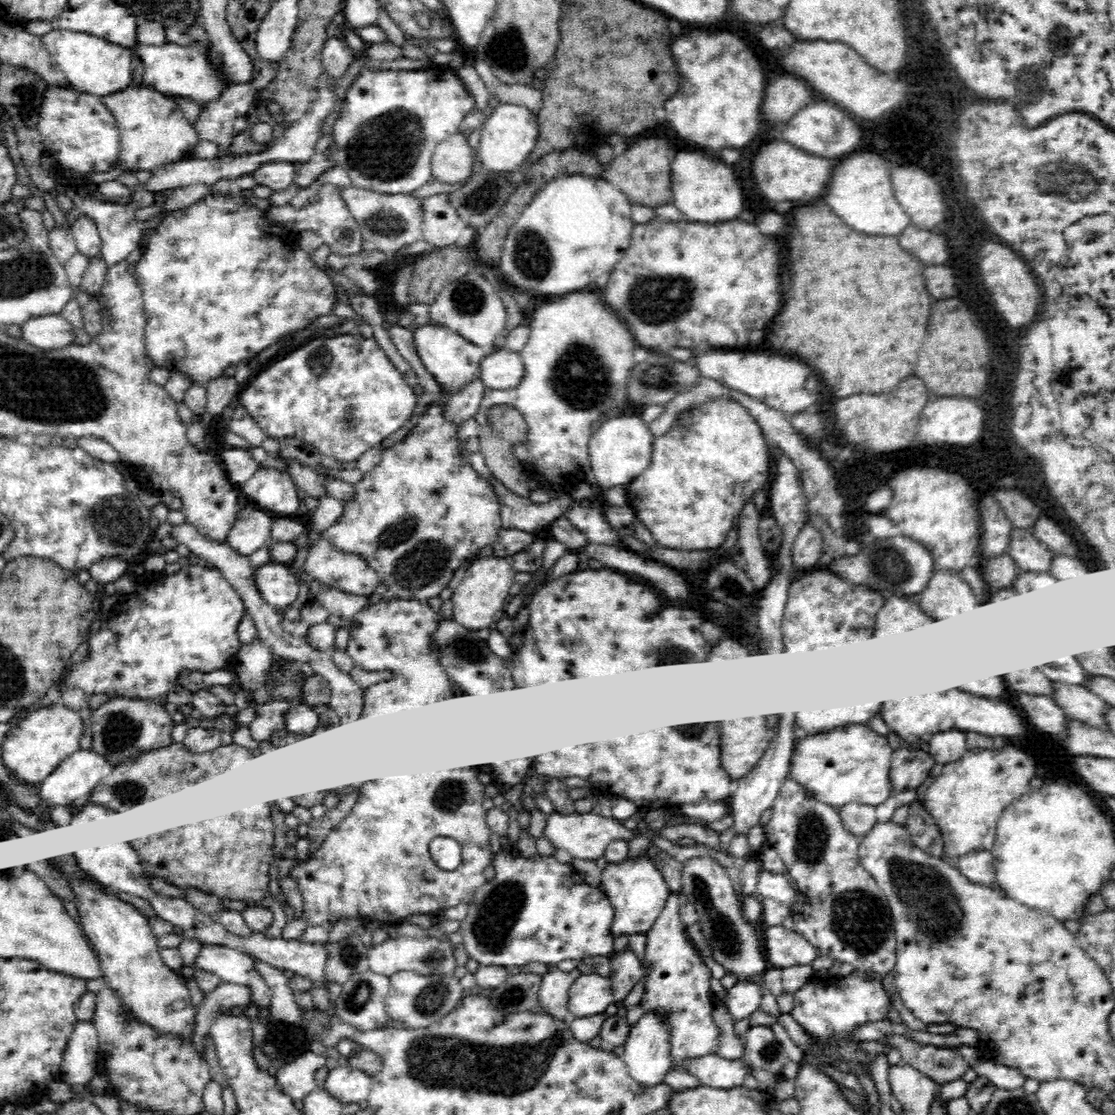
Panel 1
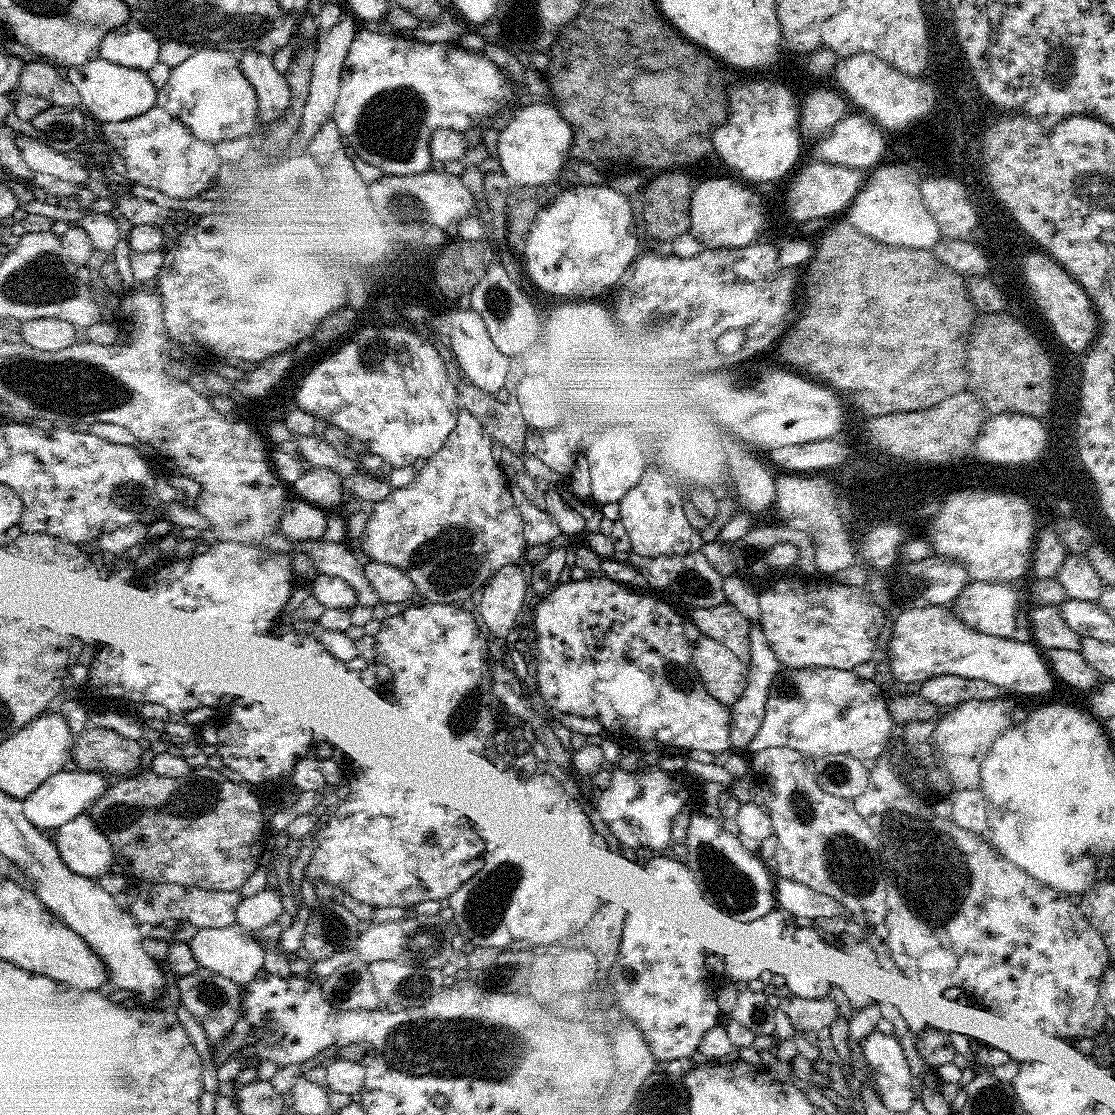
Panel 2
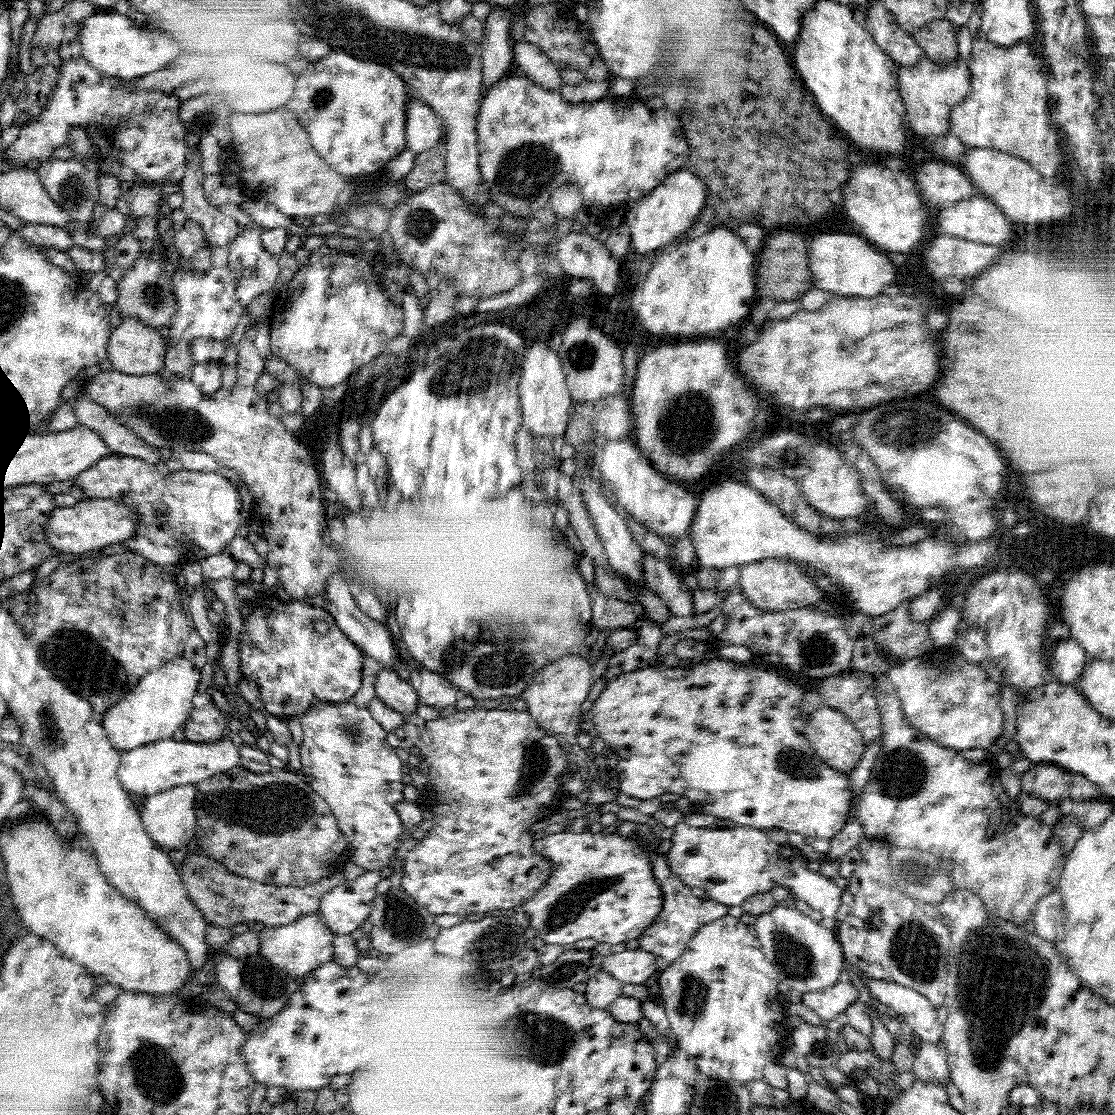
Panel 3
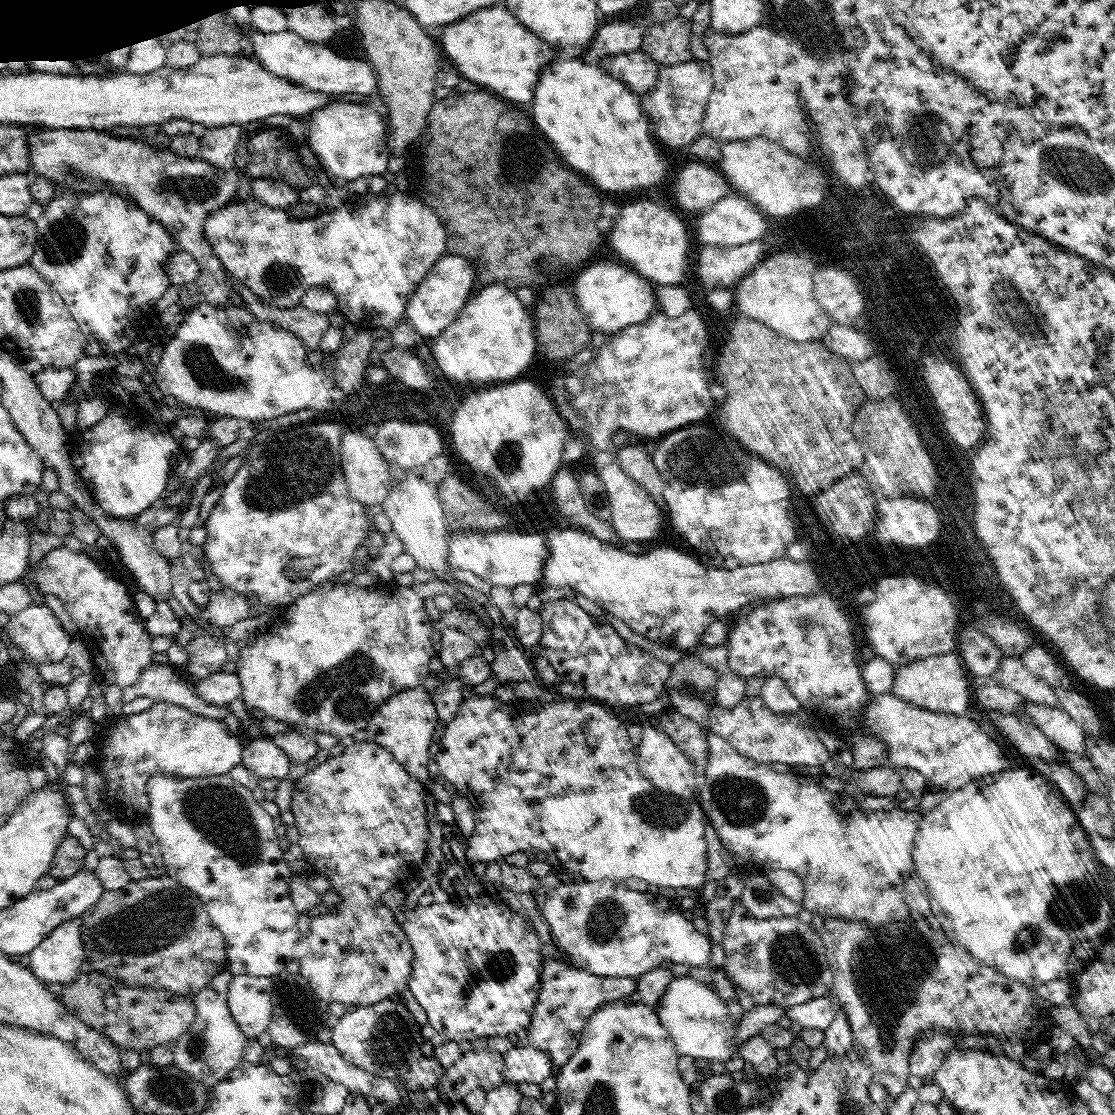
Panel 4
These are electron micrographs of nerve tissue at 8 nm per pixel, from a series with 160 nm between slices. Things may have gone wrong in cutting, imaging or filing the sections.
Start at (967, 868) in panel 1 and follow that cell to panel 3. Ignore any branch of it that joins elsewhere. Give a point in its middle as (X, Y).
(1049, 913)

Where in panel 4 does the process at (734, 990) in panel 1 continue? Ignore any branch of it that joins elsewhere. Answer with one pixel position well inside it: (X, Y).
(751, 1026)

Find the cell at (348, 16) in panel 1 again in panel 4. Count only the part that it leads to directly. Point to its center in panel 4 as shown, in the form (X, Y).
(277, 195)

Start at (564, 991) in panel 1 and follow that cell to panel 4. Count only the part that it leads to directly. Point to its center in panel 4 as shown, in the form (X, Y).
(502, 1105)

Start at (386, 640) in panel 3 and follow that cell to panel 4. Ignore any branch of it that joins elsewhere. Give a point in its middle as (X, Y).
(163, 683)

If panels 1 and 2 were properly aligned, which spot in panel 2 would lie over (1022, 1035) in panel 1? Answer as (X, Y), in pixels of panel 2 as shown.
(1015, 1003)

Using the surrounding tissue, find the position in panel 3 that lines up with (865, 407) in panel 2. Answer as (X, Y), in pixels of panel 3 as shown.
(998, 462)

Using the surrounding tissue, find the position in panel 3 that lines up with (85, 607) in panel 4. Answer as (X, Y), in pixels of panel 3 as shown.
(266, 470)

